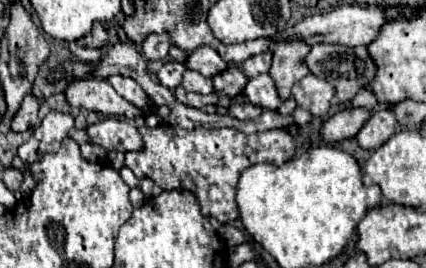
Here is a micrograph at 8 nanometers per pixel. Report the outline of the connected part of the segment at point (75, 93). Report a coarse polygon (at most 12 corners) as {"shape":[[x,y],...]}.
{"shape":[[74,78],[72,108],[104,116],[142,116],[104,78]]}

